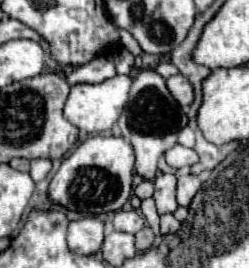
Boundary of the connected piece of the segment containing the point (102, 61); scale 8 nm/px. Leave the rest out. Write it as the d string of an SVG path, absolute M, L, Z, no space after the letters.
M100 55L90 63L76 67L74 71L68 71L66 79L70 85L78 85L78 83L102 83L114 75L116 75L116 67L112 63L112 57Z

